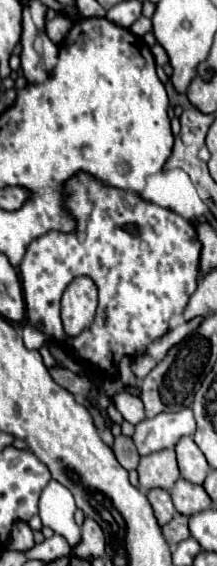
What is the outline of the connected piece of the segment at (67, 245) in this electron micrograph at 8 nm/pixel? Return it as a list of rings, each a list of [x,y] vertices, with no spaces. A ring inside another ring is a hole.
[[[75,173],[63,183],[63,207],[75,219],[77,227],[71,233],[49,231],[27,245],[25,257],[19,265],[19,277],[23,283],[23,299],[27,307],[27,323],[43,323],[43,331],[55,339],[65,341],[65,345],[75,357],[89,363],[101,375],[115,377],[115,359],[123,353],[137,355],[145,351],[145,347],[163,337],[169,329],[169,317],[173,313],[183,313],[189,295],[197,289],[199,277],[199,251],[201,245],[197,241],[197,233],[191,223],[169,209],[163,209],[155,203],[143,201],[141,195],[133,191],[121,191],[115,187],[103,185],[97,177],[89,173]],[[75,275],[89,275],[99,291],[99,305],[93,323],[81,331],[77,337],[67,339],[61,325],[61,295],[67,283]]]

